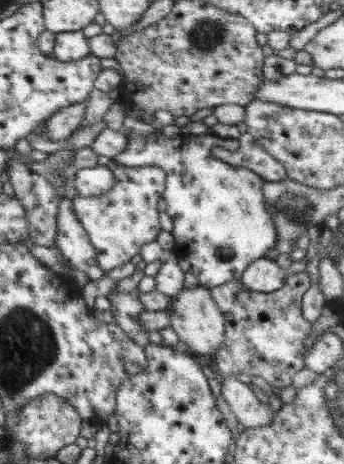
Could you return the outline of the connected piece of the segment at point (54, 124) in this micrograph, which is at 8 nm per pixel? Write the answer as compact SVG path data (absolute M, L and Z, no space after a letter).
M86 103L72 105L58 110L47 120L46 139L51 141L62 141L74 135L74 131L80 128L86 115Z

